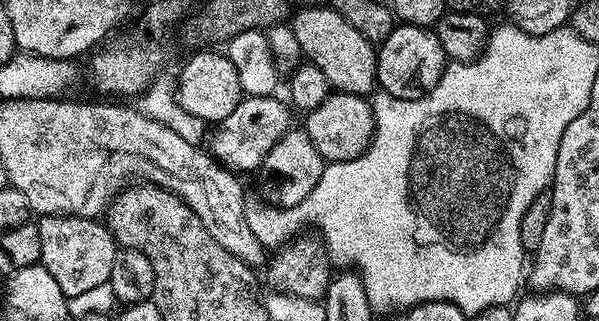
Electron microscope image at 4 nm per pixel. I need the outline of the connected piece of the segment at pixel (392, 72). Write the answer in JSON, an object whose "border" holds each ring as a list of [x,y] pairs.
{"border":[[[395,24],[393,31],[388,35],[388,39],[380,42],[376,49],[378,55],[378,85],[381,92],[415,101],[417,97],[422,97],[429,89],[436,87],[442,78],[442,72],[446,70],[448,58],[442,46],[440,39],[437,38],[435,30],[430,27],[420,25]]]}

